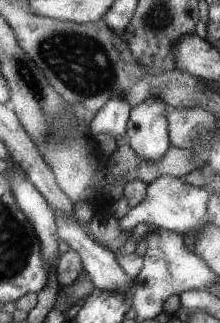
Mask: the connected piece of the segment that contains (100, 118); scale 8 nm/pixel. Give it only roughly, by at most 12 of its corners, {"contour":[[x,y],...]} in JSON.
{"contour":[[118,93],[95,113],[89,138],[126,138],[131,105]]}

